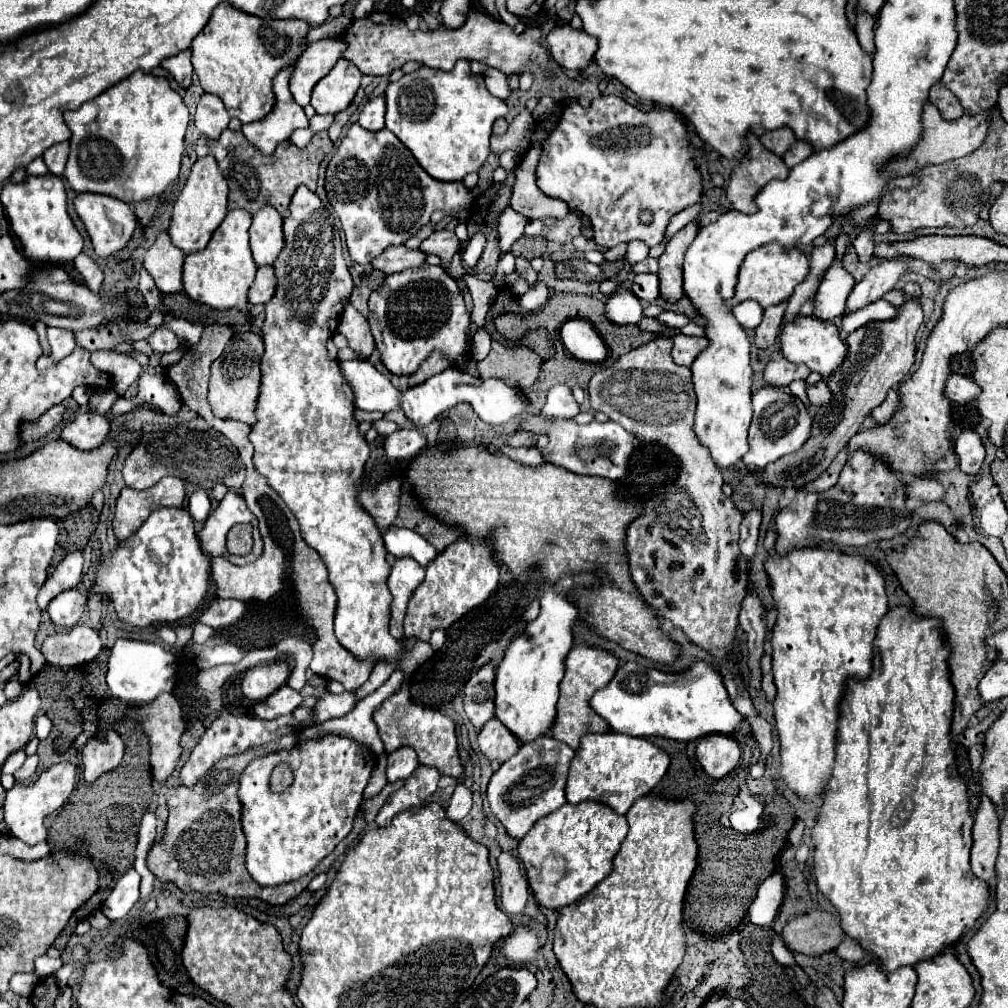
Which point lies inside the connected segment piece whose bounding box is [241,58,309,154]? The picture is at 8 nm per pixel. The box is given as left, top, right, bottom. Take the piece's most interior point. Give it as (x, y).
(287, 116)

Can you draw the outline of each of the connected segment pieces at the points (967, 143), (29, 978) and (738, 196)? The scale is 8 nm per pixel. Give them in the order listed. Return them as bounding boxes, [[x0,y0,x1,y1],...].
[[891,102,989,176],[11,974,37,996],[725,134,789,212]]

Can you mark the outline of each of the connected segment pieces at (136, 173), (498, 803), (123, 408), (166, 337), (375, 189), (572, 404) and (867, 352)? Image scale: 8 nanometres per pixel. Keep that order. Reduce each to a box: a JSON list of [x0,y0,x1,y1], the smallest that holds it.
[[63,72,189,204],[487,736,575,840],[109,396,139,418],[147,326,181,354],[325,122,473,264],[541,386,579,420],[763,282,923,488]]

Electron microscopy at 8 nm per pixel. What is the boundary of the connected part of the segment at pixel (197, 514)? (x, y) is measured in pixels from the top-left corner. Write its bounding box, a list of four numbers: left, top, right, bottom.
[189,488,211,522]

